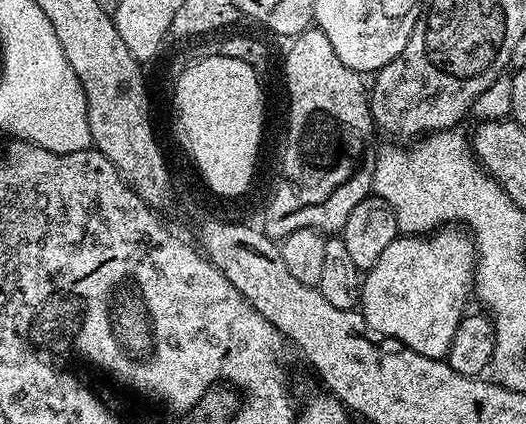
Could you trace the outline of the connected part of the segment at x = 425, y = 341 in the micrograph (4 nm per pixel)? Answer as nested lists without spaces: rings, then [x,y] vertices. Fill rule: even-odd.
[[[451,224],[425,236],[396,237],[388,248],[384,248],[380,260],[365,271],[360,313],[375,335],[400,342],[412,352],[420,352],[420,356],[445,359],[456,336],[456,328],[467,313],[466,301],[472,298],[475,265],[474,239],[457,225]]]

